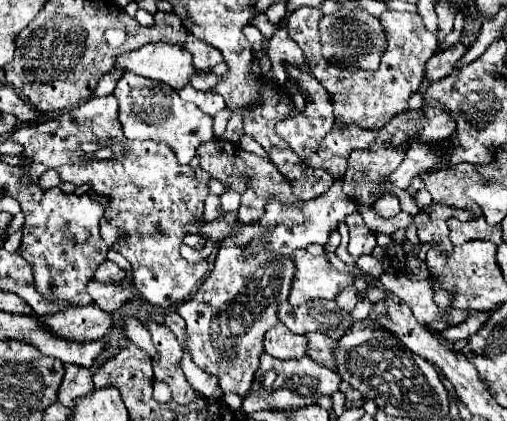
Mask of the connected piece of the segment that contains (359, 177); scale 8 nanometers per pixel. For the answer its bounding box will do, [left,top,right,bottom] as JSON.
[343,142,420,216]

